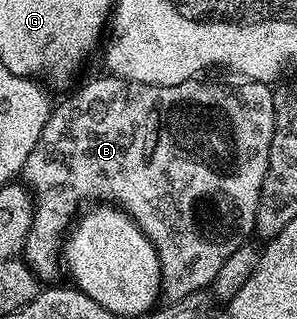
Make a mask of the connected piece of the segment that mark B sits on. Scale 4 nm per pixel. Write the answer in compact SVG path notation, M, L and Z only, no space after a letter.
M102 75L96 81L83 85L72 97L56 104L51 110L49 119L41 131L41 139L37 139L37 147L29 155L21 174L22 180L29 186L29 192L35 207L35 217L30 225L29 235L24 245L23 259L40 280L53 278L61 271L60 253L65 234L72 224L73 218L80 212L79 201L87 203L110 203L135 220L137 227L149 240L159 256L159 275L161 293L168 302L185 299L185 295L204 292L217 279L217 271L221 271L225 259L237 251L237 247L248 244L255 233L255 212L259 206L261 183L267 174L269 163L269 147L273 143L273 89L270 84L261 81L247 81L243 85L214 85L211 81L192 79L182 81L179 85L146 85L136 81L126 81L123 77Z

